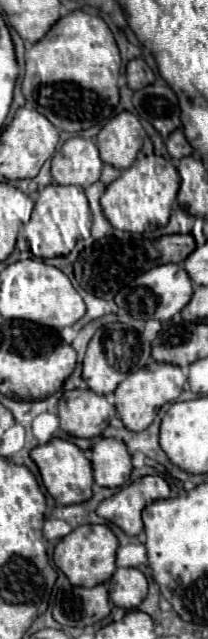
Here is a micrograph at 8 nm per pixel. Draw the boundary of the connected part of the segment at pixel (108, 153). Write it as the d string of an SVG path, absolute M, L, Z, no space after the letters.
M121 111L99 131L97 147L103 163L117 169L127 169L141 149L139 119L129 111Z

